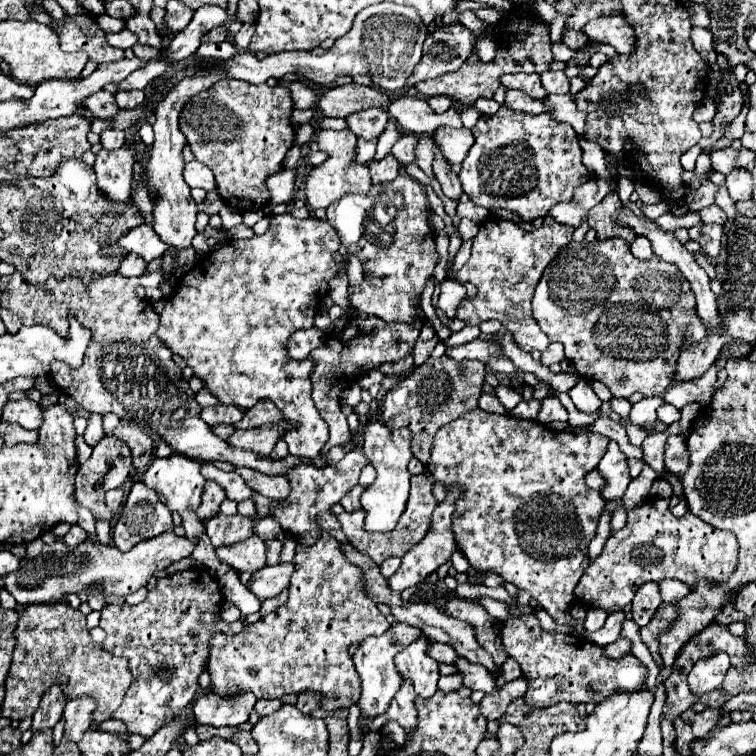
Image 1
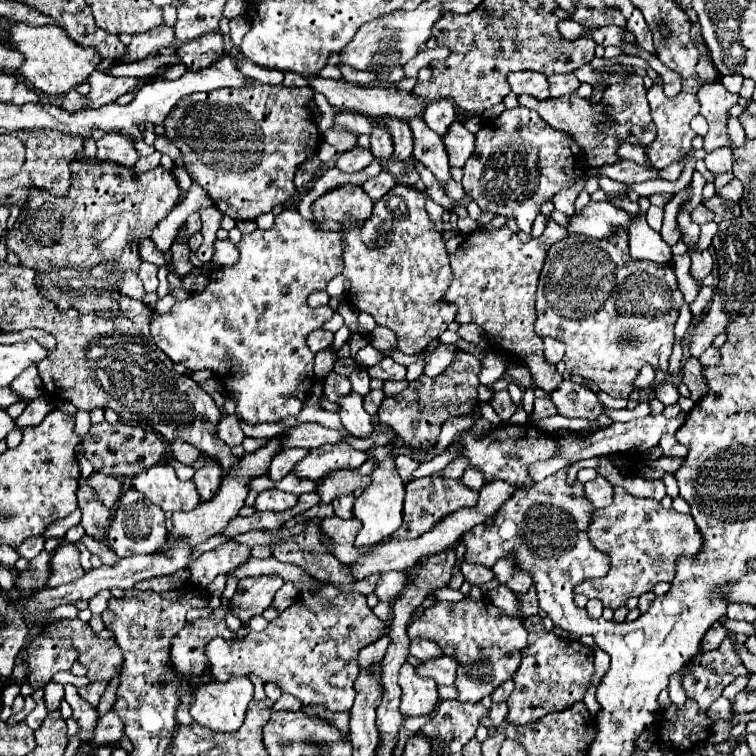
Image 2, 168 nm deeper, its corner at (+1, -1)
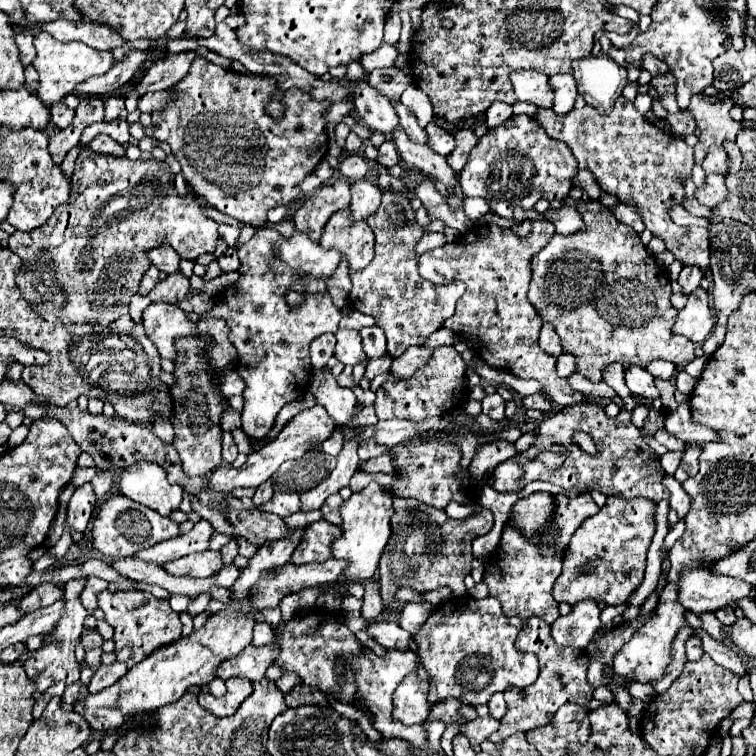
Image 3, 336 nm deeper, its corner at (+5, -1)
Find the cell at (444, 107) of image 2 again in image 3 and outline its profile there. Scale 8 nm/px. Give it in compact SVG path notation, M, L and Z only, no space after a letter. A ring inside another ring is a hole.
M436 118L426 126L426 132L428 132L428 146L436 154L448 156L454 150L454 134L450 130L442 128Z

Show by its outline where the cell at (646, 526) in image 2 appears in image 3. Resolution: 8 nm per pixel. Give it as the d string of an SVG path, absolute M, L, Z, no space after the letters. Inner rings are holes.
M608 496L606 504L598 514L584 520L582 526L574 532L566 554L564 570L554 586L556 602L576 604L580 600L592 598L608 606L624 604L626 598L642 584L646 570L646 552L656 530L656 504L648 498L622 498ZM590 560L594 562L594 572L582 574L580 566Z

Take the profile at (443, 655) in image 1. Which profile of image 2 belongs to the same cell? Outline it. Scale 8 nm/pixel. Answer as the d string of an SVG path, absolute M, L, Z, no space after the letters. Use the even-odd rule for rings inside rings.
M414 638L414 640L410 640L408 650L410 650L410 656L414 656L414 658L418 658L418 660L430 660L430 658L442 656L440 648L438 648L434 642L424 640L424 638Z

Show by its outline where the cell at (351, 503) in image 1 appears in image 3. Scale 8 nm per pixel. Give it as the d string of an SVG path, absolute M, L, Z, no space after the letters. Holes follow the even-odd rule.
M332 494L332 498L328 498L328 502L324 502L324 506L320 508L320 512L322 512L322 518L324 520L328 520L328 522L332 522L332 524L342 524L342 518L340 518L340 506L342 506L342 496L340 494Z

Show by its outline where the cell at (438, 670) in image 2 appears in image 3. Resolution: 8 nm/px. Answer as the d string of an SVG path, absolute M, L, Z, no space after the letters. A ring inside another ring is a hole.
M368 650L368 654L364 654L364 658L356 658L356 682L358 682L358 692L356 692L356 700L362 700L370 712L374 714L374 728L378 732L382 732L384 738L402 738L408 742L414 742L416 748L426 748L428 744L428 734L426 730L416 724L416 726L404 726L400 722L392 720L392 692L396 688L396 684L400 680L404 680L404 676L408 676L410 672L418 672L418 654L412 650L406 652L388 652L386 656L376 656L372 650Z

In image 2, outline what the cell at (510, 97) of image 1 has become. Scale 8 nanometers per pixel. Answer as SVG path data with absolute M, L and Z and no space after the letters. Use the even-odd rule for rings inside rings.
M638 74L630 76L628 82L608 86L598 104L592 104L592 98L580 98L578 94L564 96L564 98L548 98L542 102L538 102L536 98L528 94L522 94L520 106L536 110L548 126L572 136L576 144L580 146L582 156L590 168L602 168L602 166L620 162L622 158L618 156L618 146L622 142L648 148L652 138L656 138L656 126L650 116L650 106L646 100L642 76ZM606 110L608 110L610 122L606 120Z

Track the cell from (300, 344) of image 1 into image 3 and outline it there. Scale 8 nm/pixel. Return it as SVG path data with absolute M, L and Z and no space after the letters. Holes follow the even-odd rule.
M322 334L322 336L314 338L314 342L310 344L310 360L312 360L312 368L320 370L320 368L326 366L326 362L332 358L334 344L336 344L334 334Z

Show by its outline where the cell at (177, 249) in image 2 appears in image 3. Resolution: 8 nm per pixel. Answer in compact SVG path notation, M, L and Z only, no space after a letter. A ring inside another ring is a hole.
M178 270L174 274L168 274L166 280L158 282L148 296L150 296L152 302L162 302L164 300L164 302L176 304L178 300L184 300L188 288L190 288L190 280L182 274L182 270Z

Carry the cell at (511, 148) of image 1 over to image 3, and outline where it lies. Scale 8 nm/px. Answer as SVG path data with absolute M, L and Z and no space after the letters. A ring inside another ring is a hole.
M512 116L506 124L484 134L460 172L460 188L464 196L486 198L490 210L514 222L514 208L532 210L540 198L560 200L572 188L578 162L560 140L544 134L544 128L530 116Z

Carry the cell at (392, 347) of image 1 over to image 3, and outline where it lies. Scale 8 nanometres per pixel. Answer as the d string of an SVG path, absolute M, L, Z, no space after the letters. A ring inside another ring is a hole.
M338 330L336 332L336 350L334 350L334 356L342 362L342 364L360 364L360 362L366 362L368 356L364 354L362 350L362 344L360 344L360 334L358 330Z

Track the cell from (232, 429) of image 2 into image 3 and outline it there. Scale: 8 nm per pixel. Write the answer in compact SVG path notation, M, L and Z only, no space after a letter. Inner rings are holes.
M224 432L222 434L222 458L226 464L232 464L232 460L236 460L236 456L238 456L238 450L236 450L232 432Z

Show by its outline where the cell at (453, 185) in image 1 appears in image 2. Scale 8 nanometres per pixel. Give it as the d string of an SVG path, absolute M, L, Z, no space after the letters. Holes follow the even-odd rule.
M412 118L408 126L414 132L414 158L428 166L430 172L444 184L450 178L450 166L442 138L432 132L422 118Z

